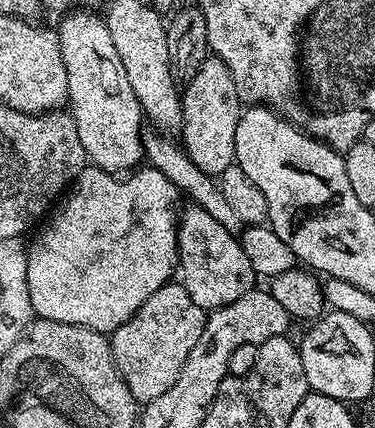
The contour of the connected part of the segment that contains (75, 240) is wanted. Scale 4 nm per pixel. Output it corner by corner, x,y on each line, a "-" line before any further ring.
85,166
47,217
44,232
35,233
36,241
27,249
26,282
37,317
111,334
137,312
150,294
173,279
178,268
176,226
182,193
166,174
151,166
137,167
125,176
125,180
119,180
119,175

